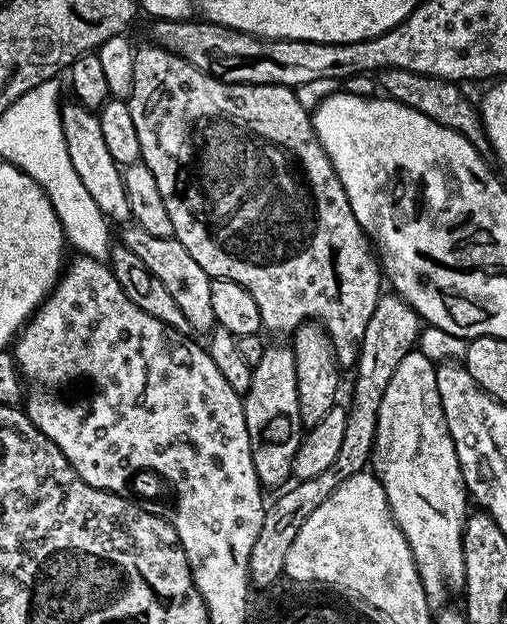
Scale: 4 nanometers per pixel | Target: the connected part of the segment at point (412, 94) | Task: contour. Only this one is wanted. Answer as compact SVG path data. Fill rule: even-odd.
M393 66L379 71L378 81L385 86L389 98L393 98L396 102L406 104L410 108L414 108L418 112L430 116L430 120L434 120L446 128L456 130L463 138L470 140L470 144L481 156L489 153L490 143L488 141L488 134L484 130L484 119L481 111L478 109L477 103L475 106L460 91L461 87L457 83L445 78L426 76L425 74L410 72L409 70L394 68Z

